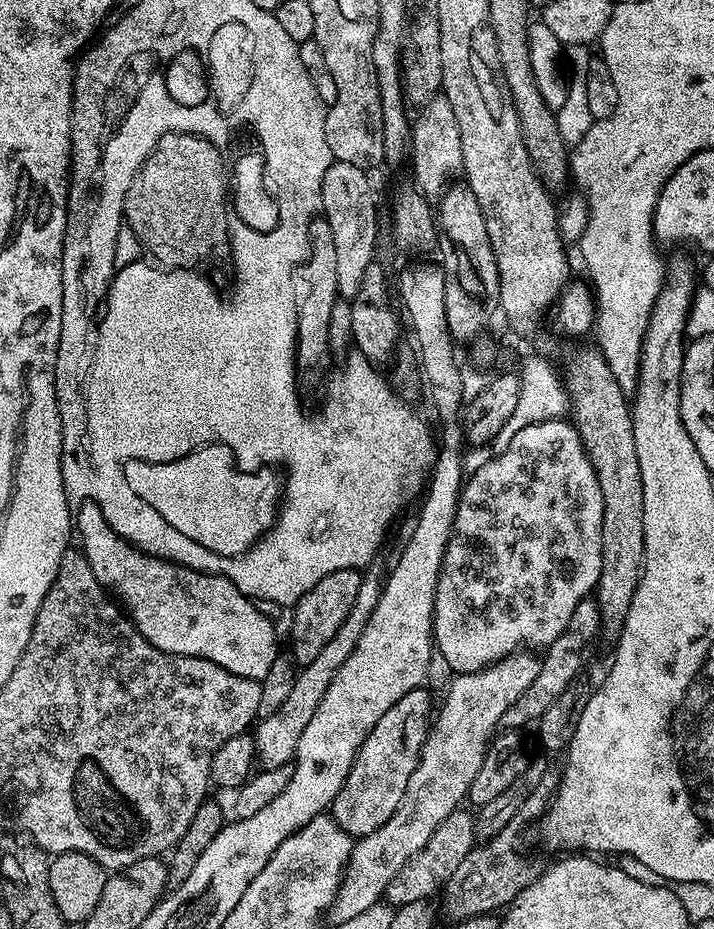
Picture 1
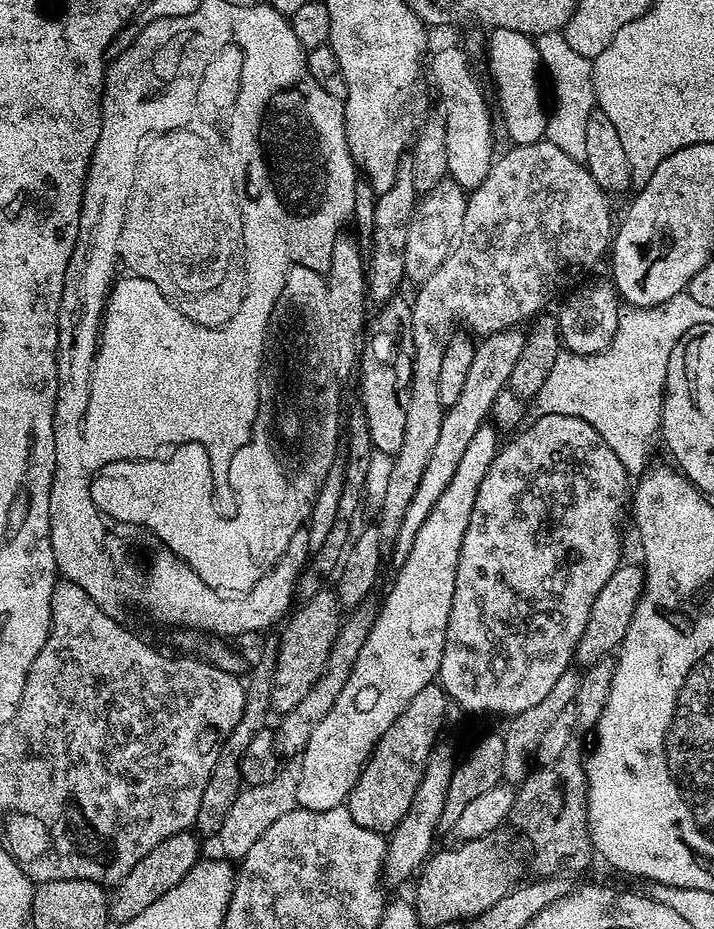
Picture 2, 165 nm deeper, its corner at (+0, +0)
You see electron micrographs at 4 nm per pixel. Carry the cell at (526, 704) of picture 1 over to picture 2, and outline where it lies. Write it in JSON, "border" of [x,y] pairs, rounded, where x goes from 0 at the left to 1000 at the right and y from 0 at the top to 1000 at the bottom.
{"border":[[[870,606],[867,611],[854,618],[849,631],[838,635],[838,644],[832,644],[832,652],[826,657],[826,665],[821,670],[821,678],[815,678],[815,687],[807,696],[805,714],[814,720],[832,717],[832,713],[850,710],[867,699],[877,687],[877,678],[882,678],[882,665],[888,665],[888,657],[902,637],[902,612],[895,606]]]}

